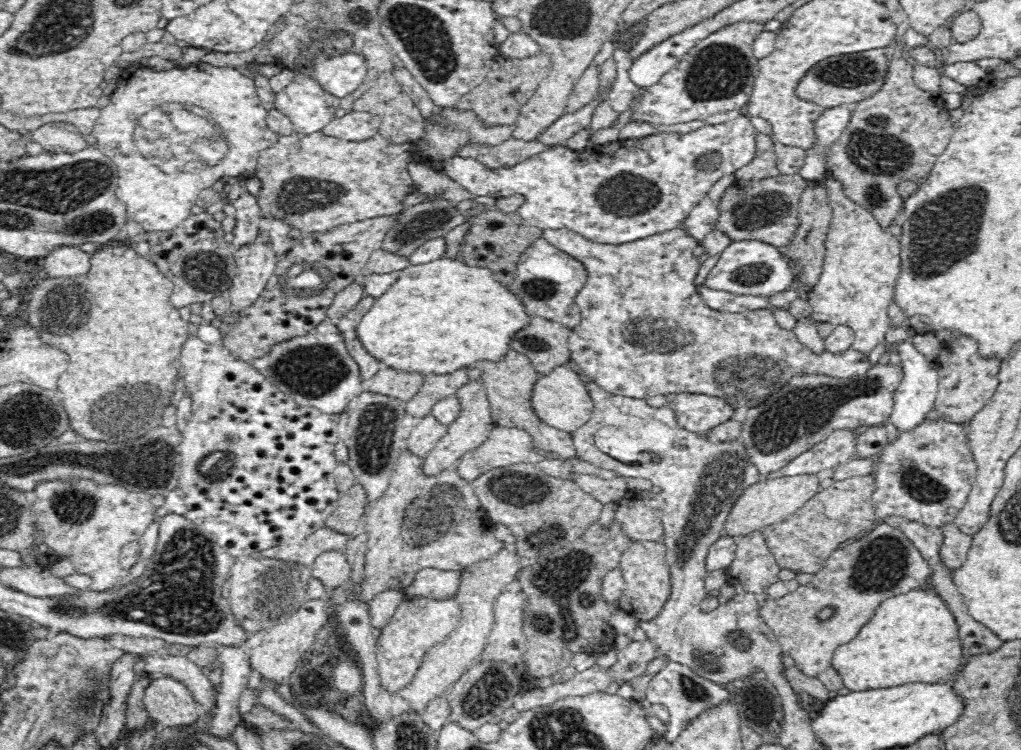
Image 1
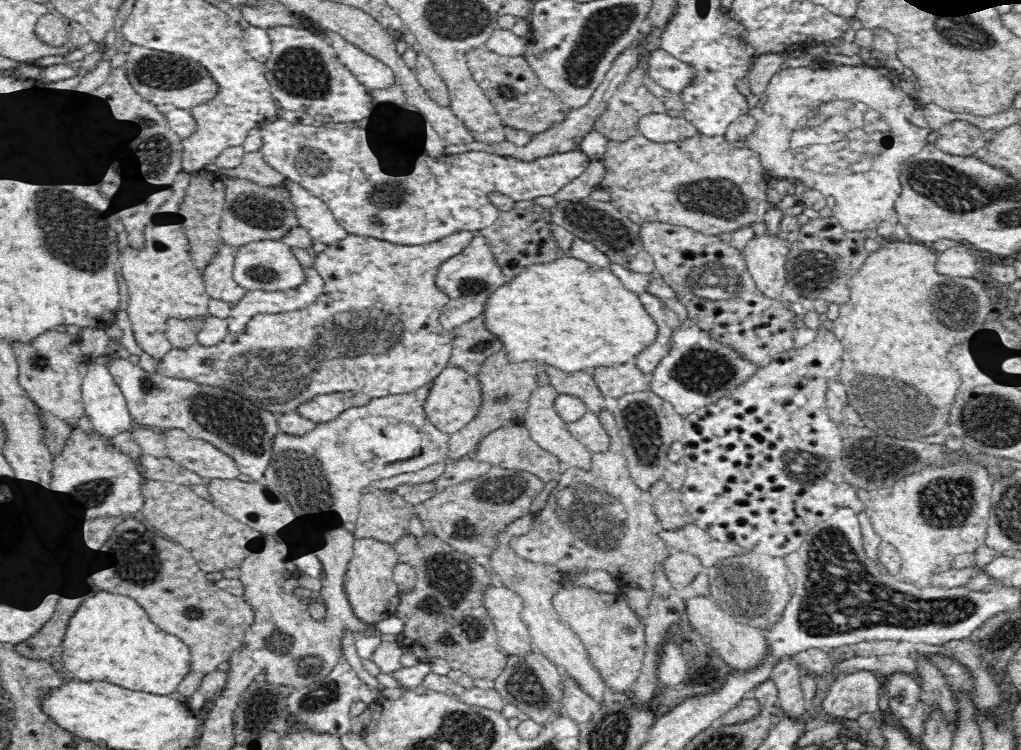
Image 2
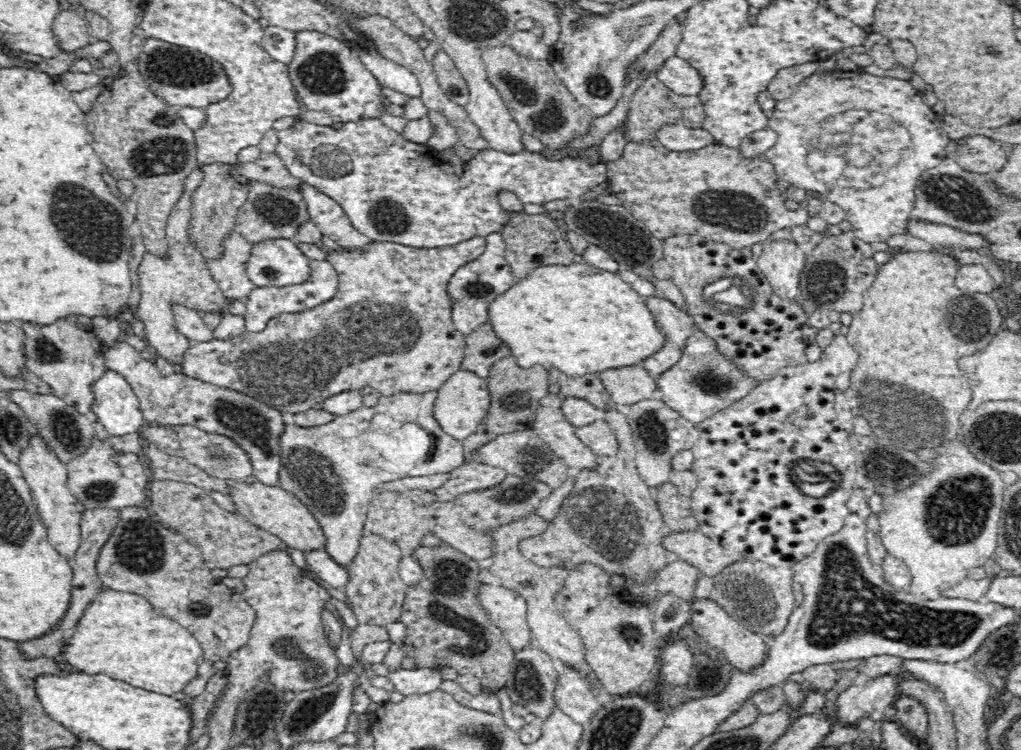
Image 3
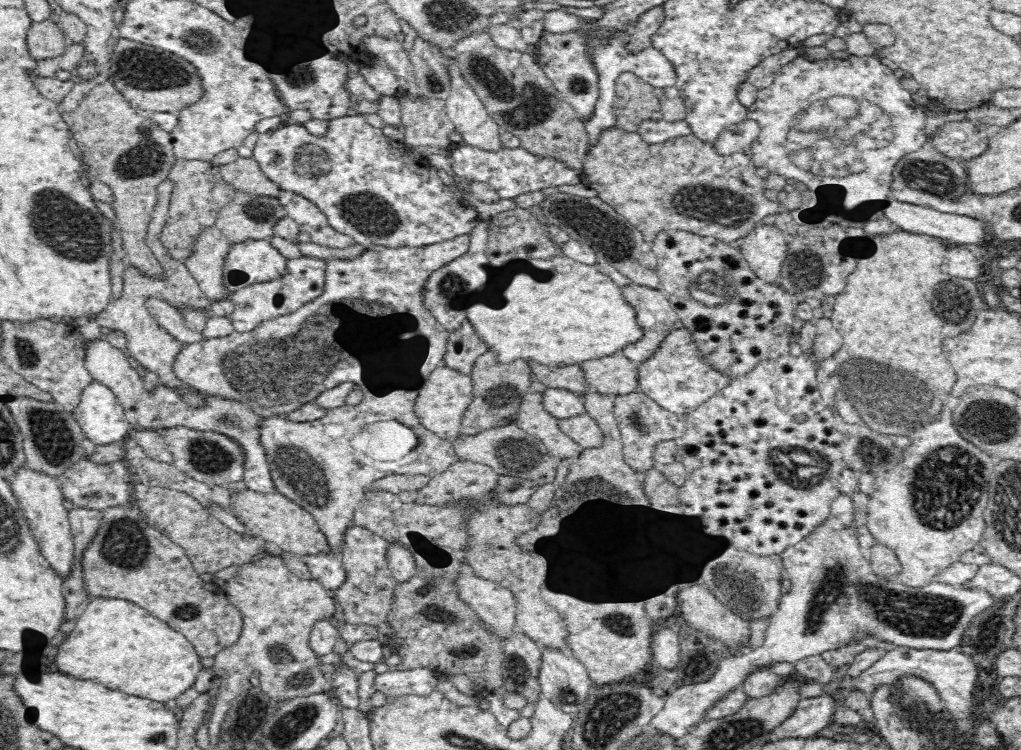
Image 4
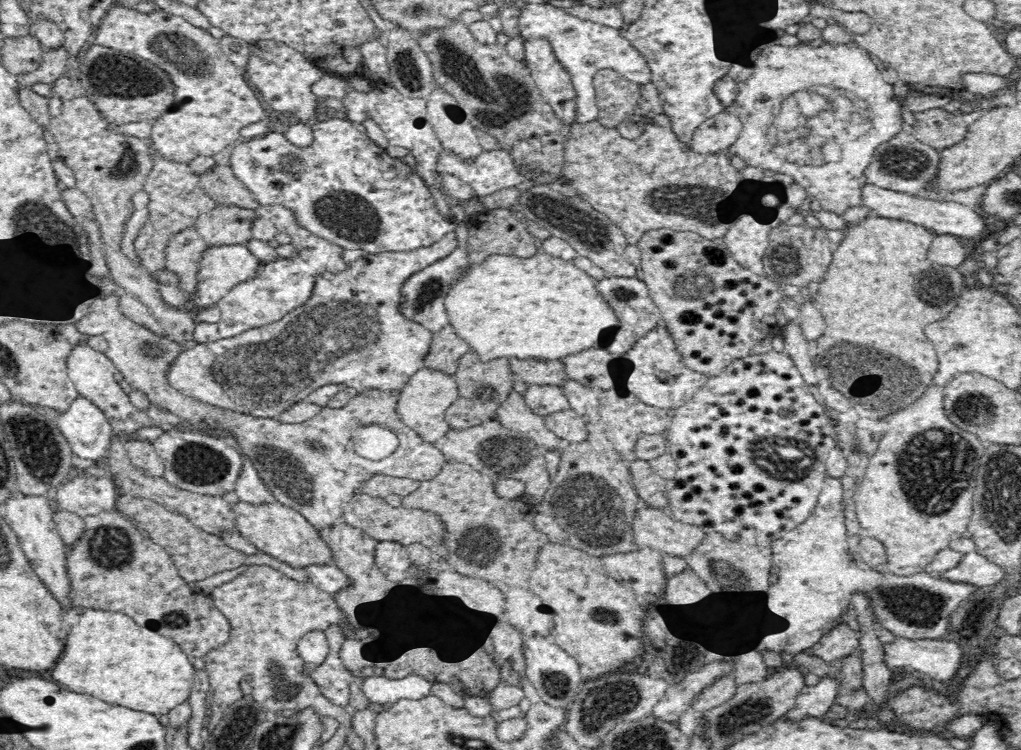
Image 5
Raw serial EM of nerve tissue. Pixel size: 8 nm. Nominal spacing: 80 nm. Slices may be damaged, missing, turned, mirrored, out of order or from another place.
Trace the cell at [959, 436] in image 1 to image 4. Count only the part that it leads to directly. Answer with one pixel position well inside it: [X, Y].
[88, 486]

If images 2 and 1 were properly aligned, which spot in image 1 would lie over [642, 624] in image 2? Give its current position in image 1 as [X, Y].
[378, 624]

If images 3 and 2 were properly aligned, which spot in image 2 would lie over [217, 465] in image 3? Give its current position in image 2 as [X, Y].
[205, 468]

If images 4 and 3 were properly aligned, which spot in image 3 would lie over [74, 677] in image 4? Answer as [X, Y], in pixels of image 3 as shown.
[81, 671]

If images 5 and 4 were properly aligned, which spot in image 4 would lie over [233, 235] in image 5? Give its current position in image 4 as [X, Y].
[250, 229]

